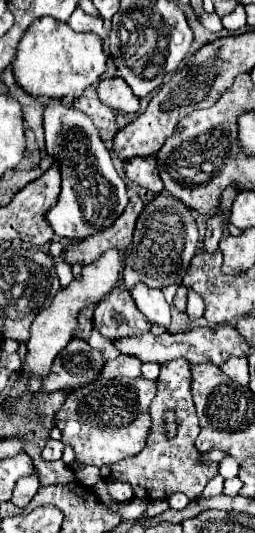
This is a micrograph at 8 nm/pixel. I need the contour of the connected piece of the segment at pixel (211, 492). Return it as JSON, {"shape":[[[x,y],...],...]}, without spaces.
{"shape":[[[218,474],[218,476],[214,476],[214,478],[208,482],[208,486],[206,486],[206,490],[202,492],[202,496],[216,496],[216,494],[222,494],[222,490],[224,490],[224,478]]]}

